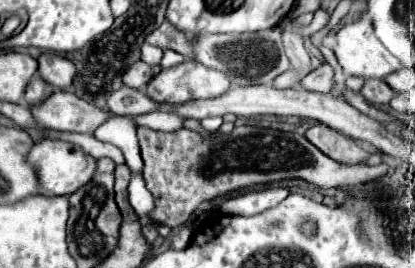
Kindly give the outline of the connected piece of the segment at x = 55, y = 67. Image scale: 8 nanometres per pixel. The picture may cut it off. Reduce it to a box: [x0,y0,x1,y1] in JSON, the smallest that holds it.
[38,53,76,91]

